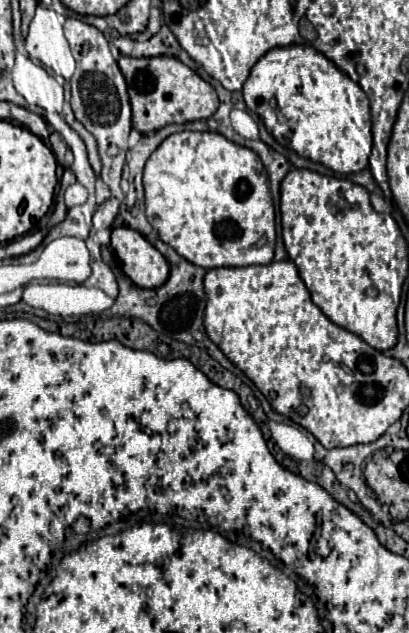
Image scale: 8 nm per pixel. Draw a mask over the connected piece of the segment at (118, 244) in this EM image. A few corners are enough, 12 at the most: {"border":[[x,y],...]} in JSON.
{"border":[[112,230],[112,250],[140,288],[168,280],[166,258],[136,230]]}

